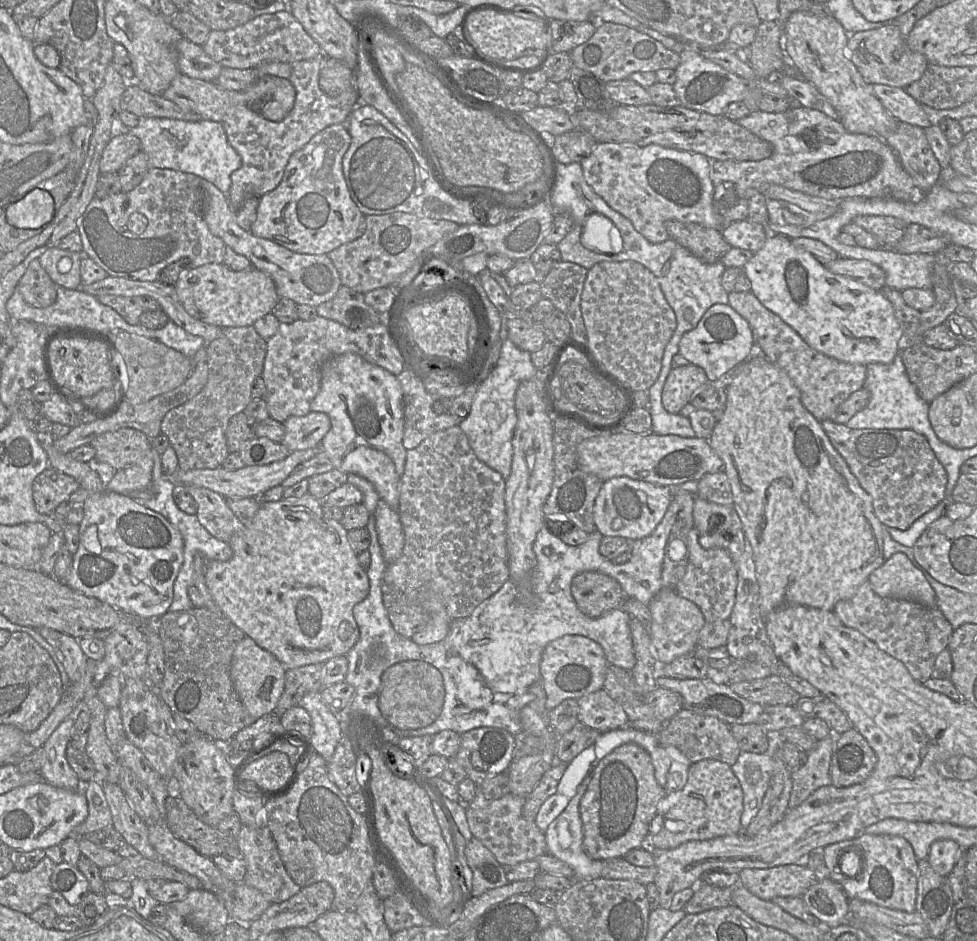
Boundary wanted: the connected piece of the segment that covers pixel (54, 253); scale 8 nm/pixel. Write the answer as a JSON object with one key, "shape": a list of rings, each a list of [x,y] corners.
{"shape":[[[52,247],[46,250],[38,260],[56,285],[76,290],[80,289],[82,284],[80,264],[83,256],[82,252],[70,252]]]}

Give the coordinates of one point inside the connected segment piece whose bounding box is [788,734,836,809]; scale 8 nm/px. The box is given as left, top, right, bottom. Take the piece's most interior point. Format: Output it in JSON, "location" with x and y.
{"location":[815,773]}

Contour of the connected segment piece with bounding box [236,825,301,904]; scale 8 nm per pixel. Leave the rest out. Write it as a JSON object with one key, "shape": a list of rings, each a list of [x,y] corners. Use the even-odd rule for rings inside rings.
{"shape":[[[242,825],[236,841],[247,866],[245,884],[260,891],[271,904],[284,902],[300,891],[301,887],[288,874],[267,826]]]}

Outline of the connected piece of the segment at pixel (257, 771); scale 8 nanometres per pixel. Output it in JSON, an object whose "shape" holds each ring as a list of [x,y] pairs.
{"shape":[[[273,751],[250,763],[241,774],[243,781],[252,781],[265,792],[279,790],[290,775],[289,757],[279,751]]]}

